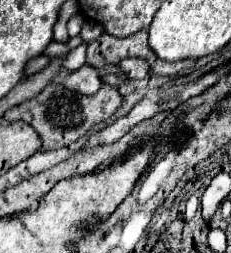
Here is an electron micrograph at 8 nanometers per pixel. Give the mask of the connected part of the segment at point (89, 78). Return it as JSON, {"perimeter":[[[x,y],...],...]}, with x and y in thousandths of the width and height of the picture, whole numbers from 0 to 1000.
{"perimeter":[[[368,253],[368,261],[351,261],[342,277],[325,277],[290,300],[273,316],[273,340],[316,356],[316,364],[385,379],[385,372],[411,372],[437,348],[437,300],[403,261]]]}

